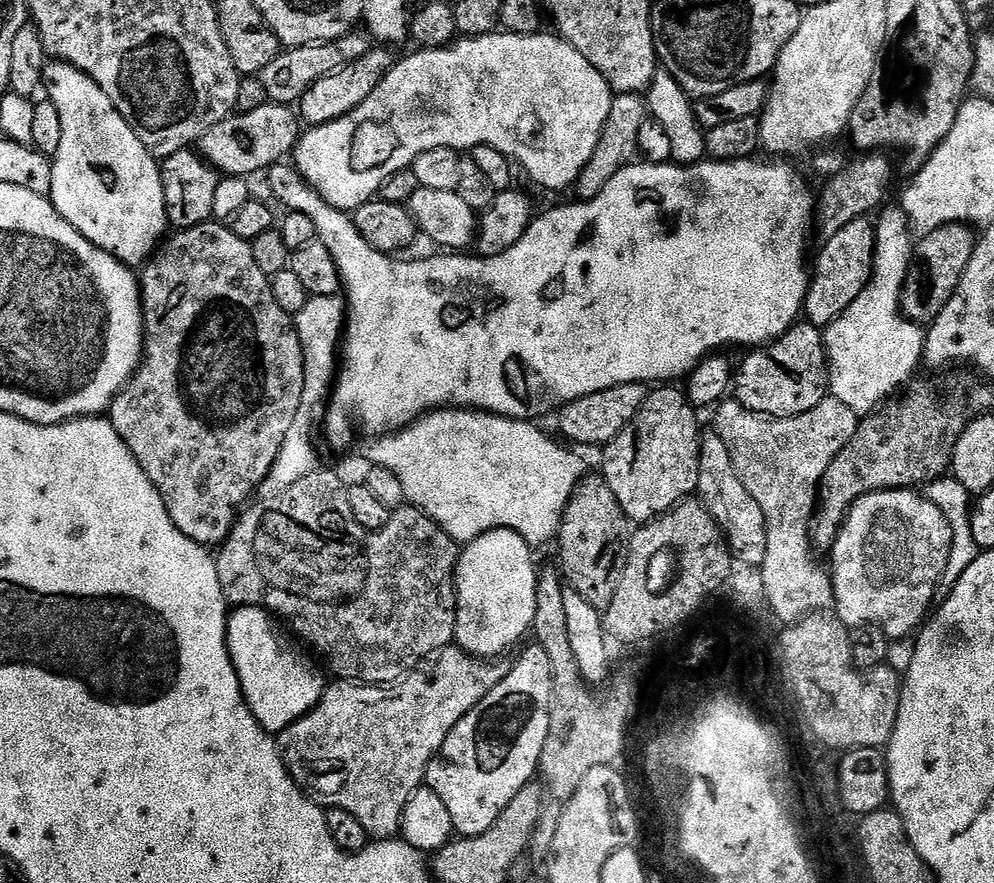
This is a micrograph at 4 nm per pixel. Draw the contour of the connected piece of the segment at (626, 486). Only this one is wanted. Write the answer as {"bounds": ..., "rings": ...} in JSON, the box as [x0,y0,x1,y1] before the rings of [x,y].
{"bounds":[602,387,702,521],"rings":[[[653,387],[626,430],[603,449],[602,475],[630,521],[651,521],[696,492],[702,435],[696,416],[697,409],[681,389]]]}

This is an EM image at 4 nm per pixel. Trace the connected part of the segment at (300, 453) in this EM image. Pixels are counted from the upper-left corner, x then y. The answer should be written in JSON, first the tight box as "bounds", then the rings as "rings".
{"bounds":[259,295,348,499],"rings":[[[343,295],[309,296],[306,306],[295,313],[294,323],[298,330],[298,338],[302,342],[306,382],[302,390],[302,406],[298,406],[298,418],[294,418],[294,426],[286,433],[286,442],[282,442],[282,450],[270,466],[270,474],[260,483],[259,499],[275,498],[278,494],[290,490],[294,482],[306,478],[306,474],[317,471],[316,444],[312,441],[312,431],[316,428],[316,419],[321,419],[326,408],[326,401],[334,388],[338,375],[338,361],[342,356],[342,341],[346,335],[346,317],[348,305]]]}

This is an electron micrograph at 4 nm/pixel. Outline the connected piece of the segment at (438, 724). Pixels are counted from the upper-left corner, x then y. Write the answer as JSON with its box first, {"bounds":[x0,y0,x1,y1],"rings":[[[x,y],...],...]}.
{"bounds":[279,646,509,840],"rings":[[[449,646],[438,650],[428,657],[419,668],[409,672],[403,680],[397,680],[391,686],[357,686],[352,682],[329,683],[324,690],[324,699],[319,700],[303,718],[295,720],[287,730],[279,733],[280,757],[284,760],[284,765],[288,768],[288,773],[291,774],[296,785],[317,804],[325,809],[341,808],[346,810],[350,814],[354,814],[354,818],[358,818],[358,822],[362,822],[362,826],[366,826],[369,837],[376,840],[391,840],[400,831],[406,802],[410,802],[412,795],[425,783],[428,763],[435,756],[440,755],[440,747],[446,742],[450,730],[454,730],[454,726],[458,726],[458,722],[462,722],[462,718],[466,718],[466,714],[470,714],[470,710],[474,710],[474,706],[478,706],[478,702],[482,702],[482,698],[486,698],[486,694],[490,694],[490,690],[494,690],[494,686],[498,686],[498,682],[502,682],[502,678],[506,678],[509,665],[500,663],[504,662],[485,662],[481,657],[471,656],[469,652],[462,651],[458,646]]]}

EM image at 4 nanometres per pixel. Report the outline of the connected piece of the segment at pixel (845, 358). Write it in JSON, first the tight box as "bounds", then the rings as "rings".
{"bounds":[823,211,925,414],"rings":[[[881,211],[880,220],[875,221],[874,266],[866,290],[862,290],[862,294],[850,302],[848,309],[834,323],[823,329],[824,348],[828,351],[828,386],[831,395],[846,402],[846,406],[850,406],[850,410],[857,414],[871,414],[889,398],[895,397],[909,383],[907,380],[915,374],[916,367],[921,367],[924,359],[925,329],[907,320],[900,310],[904,283],[908,281],[908,271],[914,259],[914,232],[903,211],[895,211]]]}

